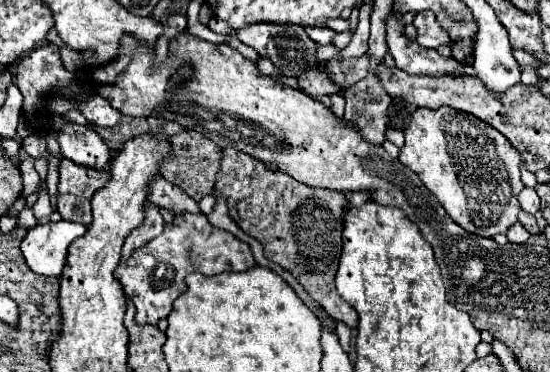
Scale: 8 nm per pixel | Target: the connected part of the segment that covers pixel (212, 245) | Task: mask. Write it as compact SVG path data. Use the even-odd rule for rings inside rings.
M176 215L174 223L164 225L164 233L146 243L142 249L136 249L132 257L118 265L116 279L122 283L126 297L136 305L136 323L156 325L160 319L168 317L172 303L188 287L184 277L192 271L216 275L224 271L248 271L256 265L248 243L240 241L224 229L216 229L204 215Z

